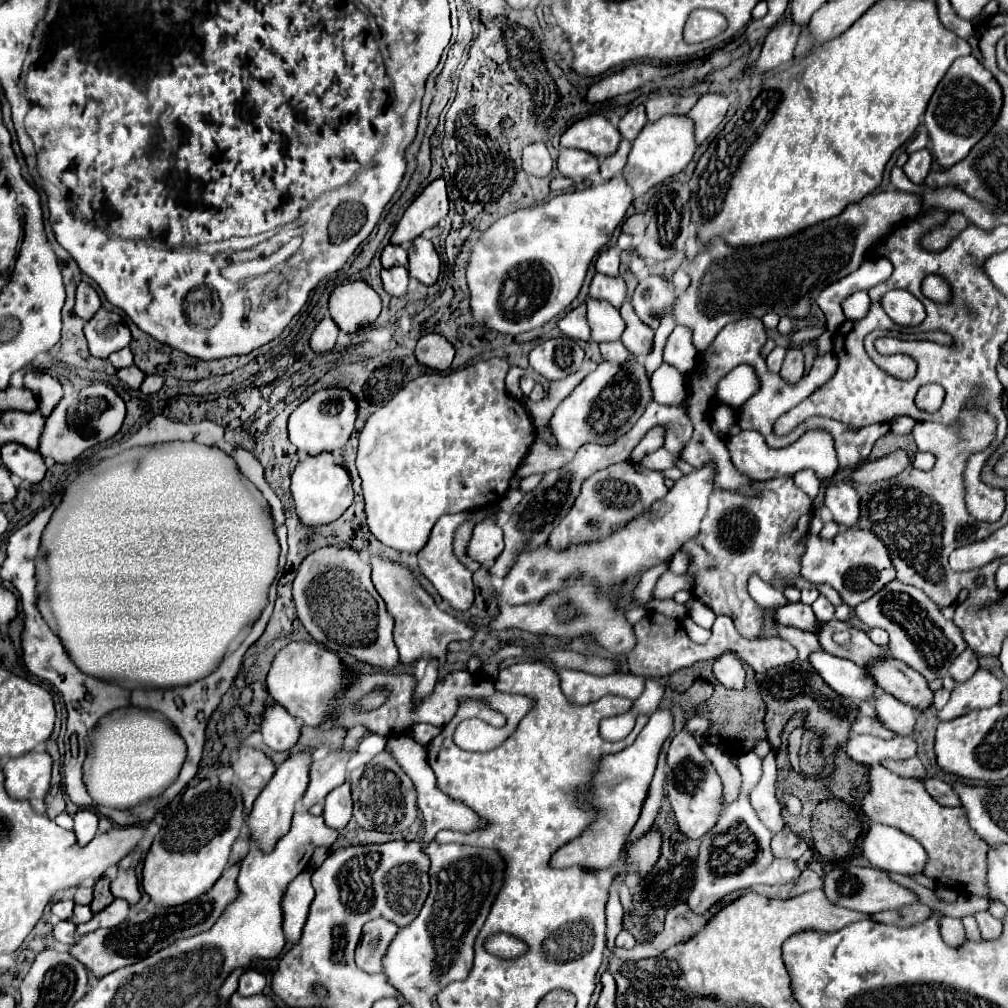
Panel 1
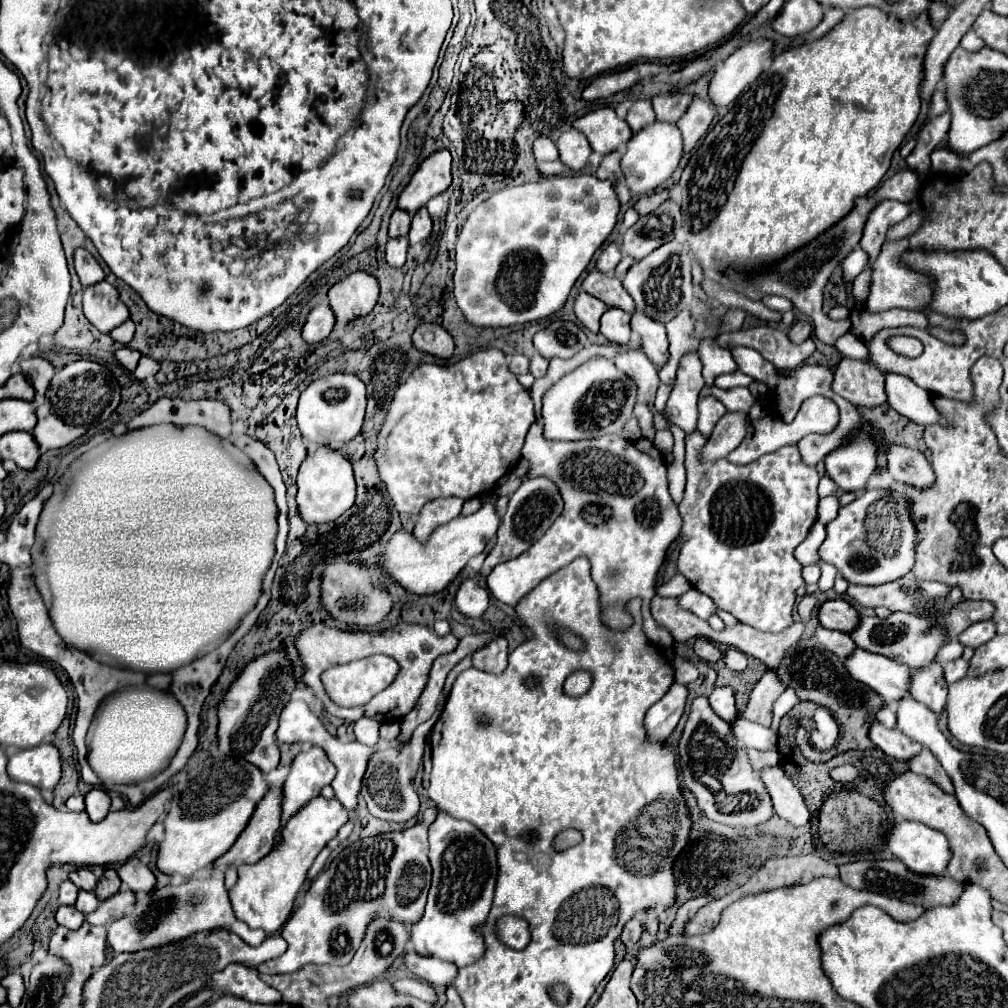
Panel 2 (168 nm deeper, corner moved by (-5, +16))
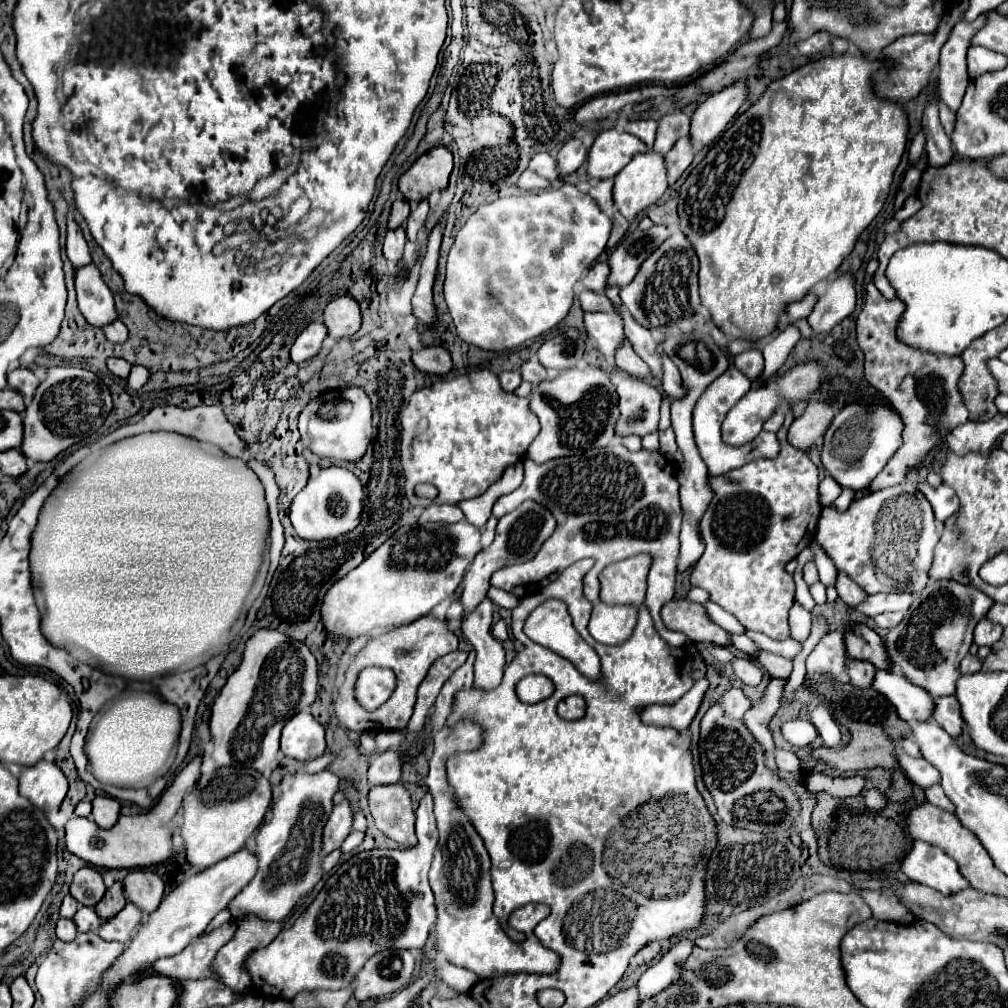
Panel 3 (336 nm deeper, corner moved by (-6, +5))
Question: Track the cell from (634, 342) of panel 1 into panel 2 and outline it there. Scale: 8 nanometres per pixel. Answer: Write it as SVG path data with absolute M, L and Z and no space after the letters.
M636 310L632 314L632 330L640 334L642 338L642 350L646 352L646 356L656 364L662 366L668 360L668 338L666 338L666 330L660 322L652 320L650 316L646 316L644 312Z

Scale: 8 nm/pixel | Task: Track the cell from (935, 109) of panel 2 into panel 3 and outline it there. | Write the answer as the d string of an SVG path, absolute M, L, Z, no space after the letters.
M979 17L973 23L959 21L949 39L945 41L941 49L941 61L939 61L939 93L941 101L951 109L957 111L961 107L961 99L965 95L965 87L969 83L967 75L967 49L969 49L969 39L973 33L981 27L983 17Z

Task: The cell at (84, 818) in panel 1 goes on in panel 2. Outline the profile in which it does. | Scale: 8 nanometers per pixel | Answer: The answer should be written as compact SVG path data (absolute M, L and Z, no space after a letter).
M94 788L86 794L86 812L92 822L104 820L104 816L110 812L110 796L102 788Z

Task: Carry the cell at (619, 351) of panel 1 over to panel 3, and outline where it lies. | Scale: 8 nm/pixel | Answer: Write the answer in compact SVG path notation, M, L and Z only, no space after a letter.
M625 377L617 385L619 395L619 419L617 419L617 435L647 435L657 431L659 423L659 405L661 395L659 391L643 379Z

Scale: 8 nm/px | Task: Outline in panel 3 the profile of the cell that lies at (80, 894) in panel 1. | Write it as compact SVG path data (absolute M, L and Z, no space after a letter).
M83 867L75 873L73 877L73 883L71 883L71 895L81 903L81 905L87 905L87 907L95 907L101 897L105 895L105 883L103 883L103 877L97 869L93 867Z

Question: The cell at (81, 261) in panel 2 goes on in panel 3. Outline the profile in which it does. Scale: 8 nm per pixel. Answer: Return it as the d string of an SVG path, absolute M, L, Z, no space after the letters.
M67 217L67 257L71 259L73 267L81 267L81 265L91 263L87 243L85 243L83 233L73 217Z

